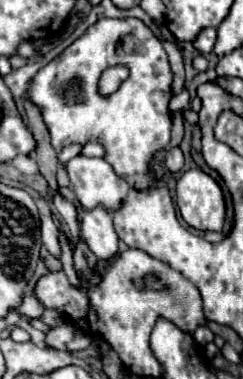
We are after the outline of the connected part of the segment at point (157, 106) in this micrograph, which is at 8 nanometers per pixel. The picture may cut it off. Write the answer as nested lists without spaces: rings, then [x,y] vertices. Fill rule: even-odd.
[[[98,19],[94,25],[90,25],[82,37],[78,37],[70,47],[66,47],[60,57],[50,61],[46,67],[38,71],[34,77],[28,97],[32,103],[36,103],[42,111],[44,123],[48,125],[52,145],[56,151],[70,143],[88,143],[88,141],[100,141],[106,147],[106,161],[116,169],[124,181],[128,181],[130,187],[146,189],[154,185],[156,181],[148,175],[148,163],[156,149],[164,147],[170,141],[170,125],[172,117],[168,111],[168,101],[172,97],[172,69],[168,63],[168,55],[160,43],[160,39],[138,19]],[[124,63],[130,69],[128,79],[120,85],[116,93],[112,93],[108,99],[100,97],[96,93],[96,83],[100,73],[106,67]]]

